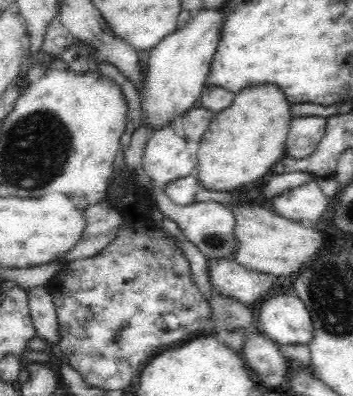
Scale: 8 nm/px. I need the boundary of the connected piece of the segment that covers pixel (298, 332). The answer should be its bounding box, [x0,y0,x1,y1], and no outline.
[258,294,315,345]

